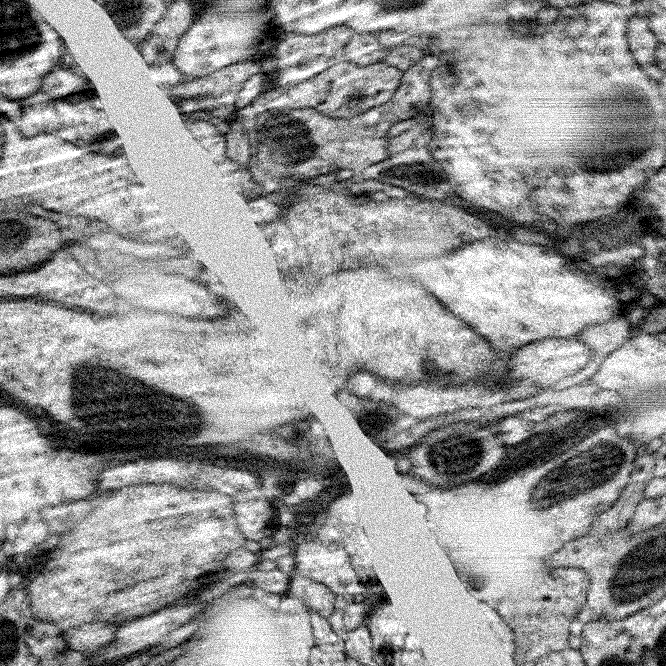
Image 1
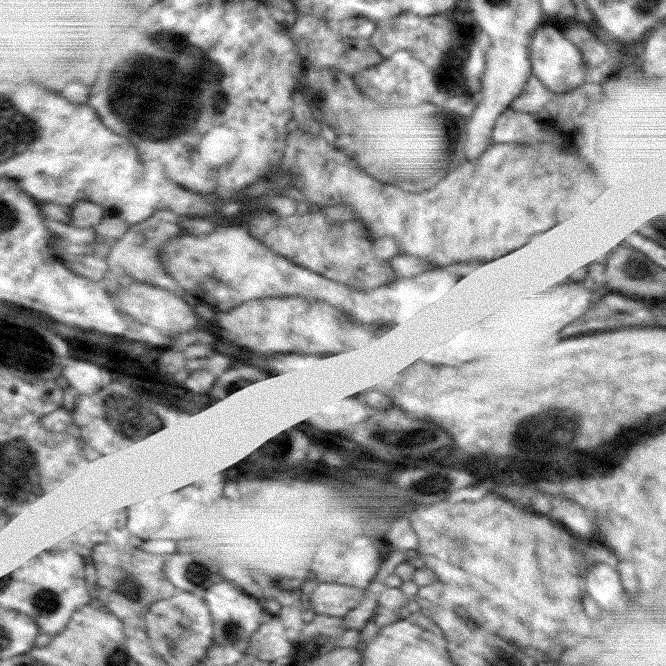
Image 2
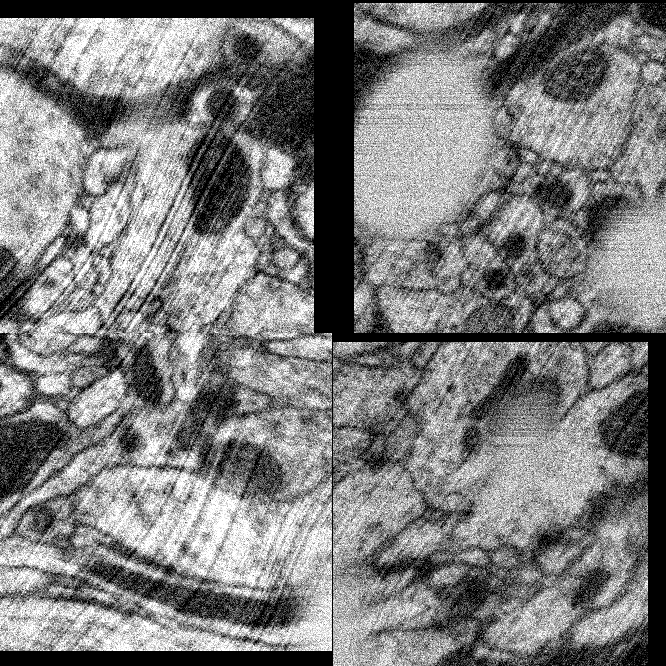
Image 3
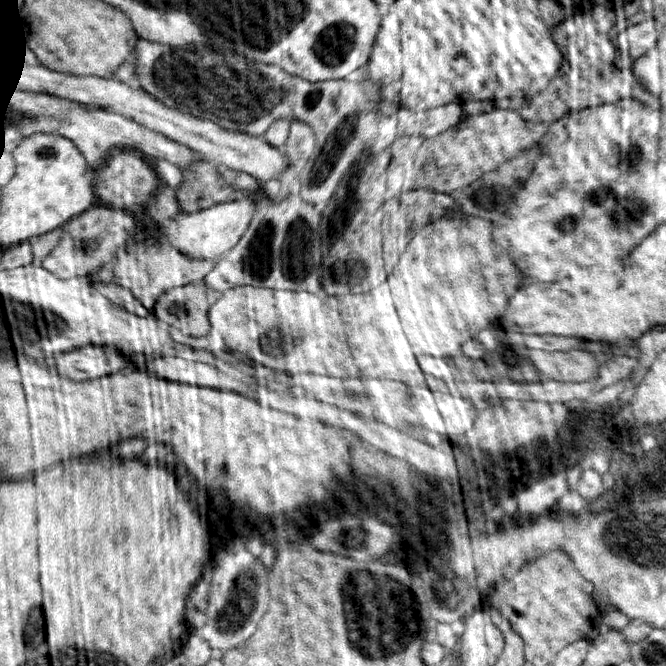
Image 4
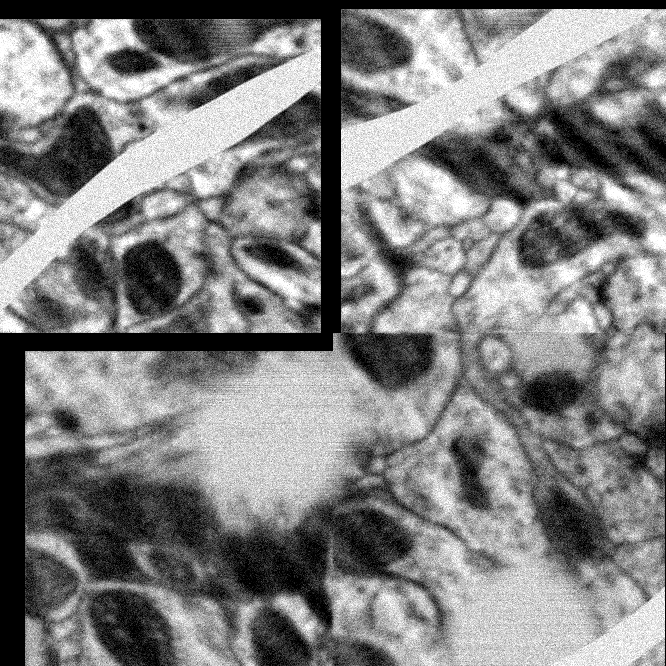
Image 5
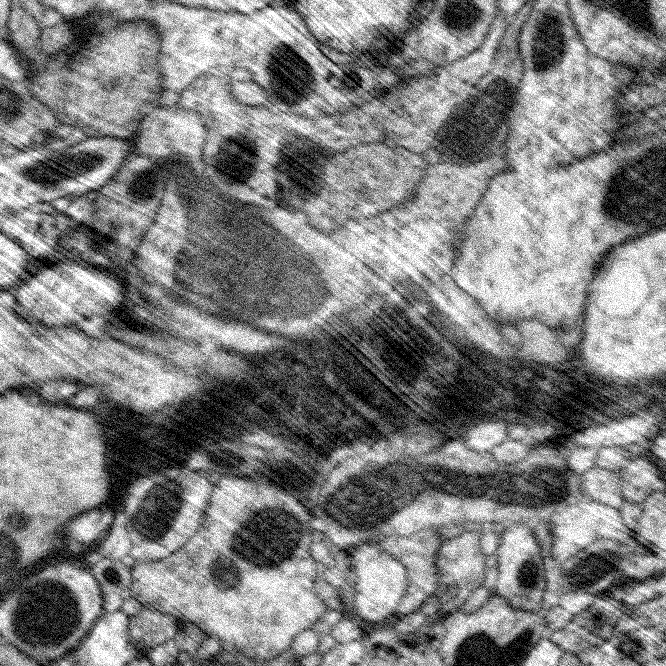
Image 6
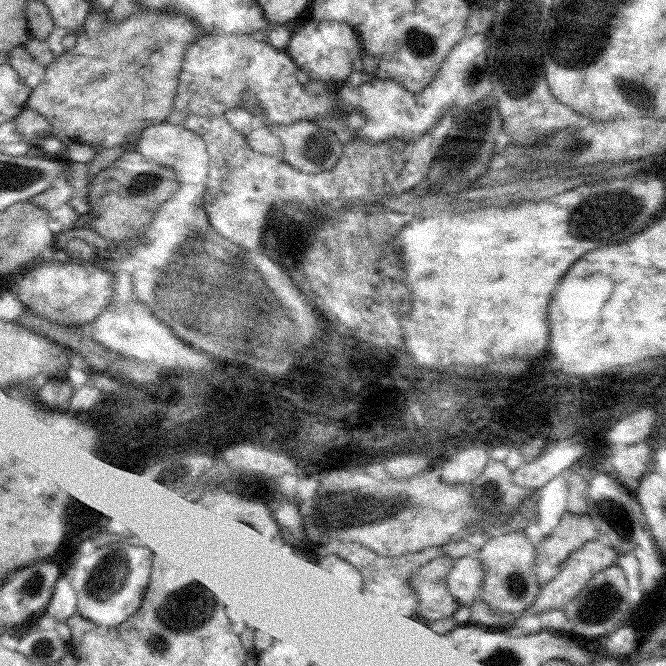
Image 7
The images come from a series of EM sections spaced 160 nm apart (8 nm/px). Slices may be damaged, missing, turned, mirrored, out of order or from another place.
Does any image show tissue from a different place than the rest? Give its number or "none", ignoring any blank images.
none

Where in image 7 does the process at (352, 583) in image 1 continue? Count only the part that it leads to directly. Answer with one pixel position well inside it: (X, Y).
(286, 662)

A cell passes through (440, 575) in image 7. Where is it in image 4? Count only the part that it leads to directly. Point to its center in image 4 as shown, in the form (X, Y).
(544, 605)

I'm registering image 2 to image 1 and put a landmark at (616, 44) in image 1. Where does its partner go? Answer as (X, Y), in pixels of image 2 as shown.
(158, 12)

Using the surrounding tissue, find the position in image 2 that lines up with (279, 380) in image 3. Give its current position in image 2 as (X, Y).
(382, 60)

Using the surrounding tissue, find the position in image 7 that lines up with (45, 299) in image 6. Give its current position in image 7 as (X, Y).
(13, 303)

